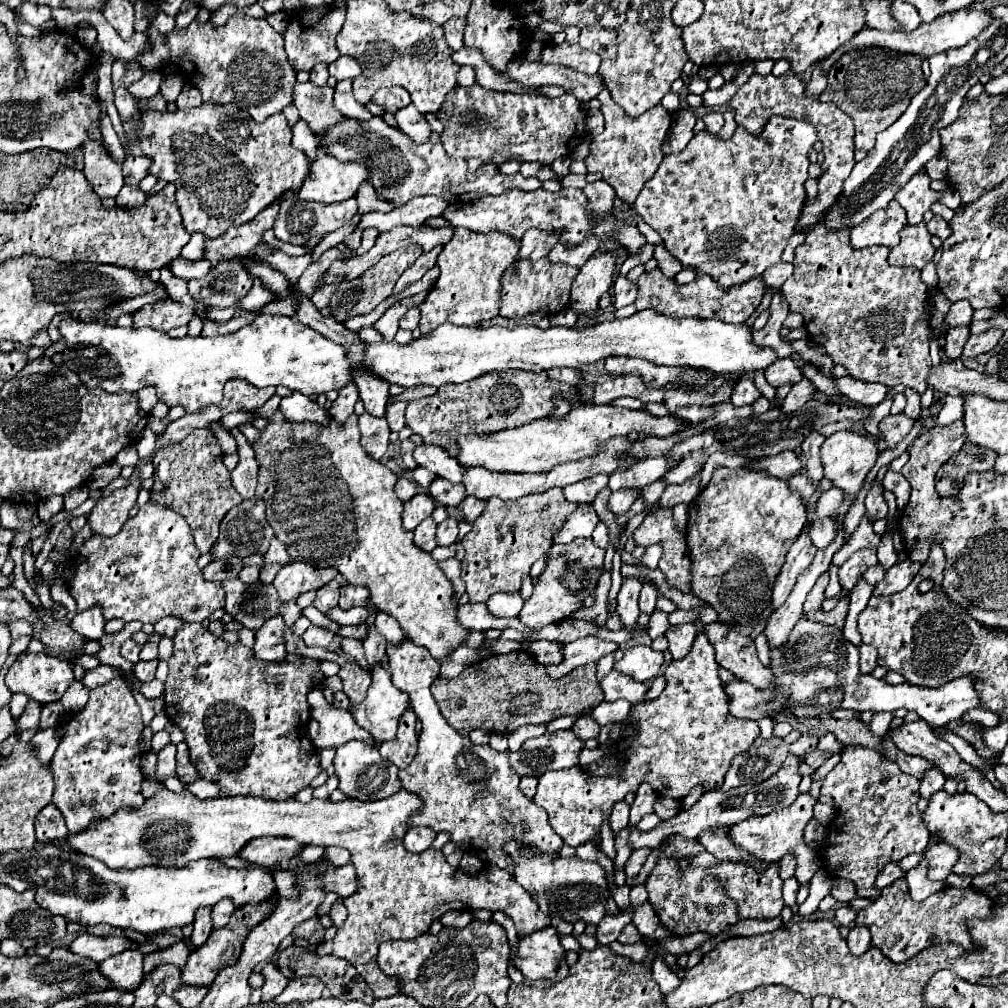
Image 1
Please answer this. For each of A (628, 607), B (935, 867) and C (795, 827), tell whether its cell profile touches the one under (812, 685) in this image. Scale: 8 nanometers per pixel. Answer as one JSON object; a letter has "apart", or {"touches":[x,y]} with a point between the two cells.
{"A":"apart","B":"apart","C":"apart"}

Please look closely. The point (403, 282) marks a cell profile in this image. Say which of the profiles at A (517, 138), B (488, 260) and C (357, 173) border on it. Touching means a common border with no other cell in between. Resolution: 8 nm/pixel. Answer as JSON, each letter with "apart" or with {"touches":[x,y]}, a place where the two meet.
{"A":"apart","B":{"touches":[438,255]},"C":"apart"}

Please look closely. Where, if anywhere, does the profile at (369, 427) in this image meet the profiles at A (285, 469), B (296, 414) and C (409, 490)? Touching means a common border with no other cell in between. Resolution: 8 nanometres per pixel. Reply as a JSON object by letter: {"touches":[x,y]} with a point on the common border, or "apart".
{"A":{"touches":[366,449]},"B":"apart","C":"apart"}

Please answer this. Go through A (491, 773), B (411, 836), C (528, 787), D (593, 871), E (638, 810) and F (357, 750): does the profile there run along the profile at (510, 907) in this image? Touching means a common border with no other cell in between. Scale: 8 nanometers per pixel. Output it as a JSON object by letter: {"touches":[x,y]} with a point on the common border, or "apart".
{"A":{"touches":[419,797]},"B":{"touches":[409,850]},"C":"apart","D":{"touches":[530,896]},"E":"apart","F":{"touches":[374,799]}}

